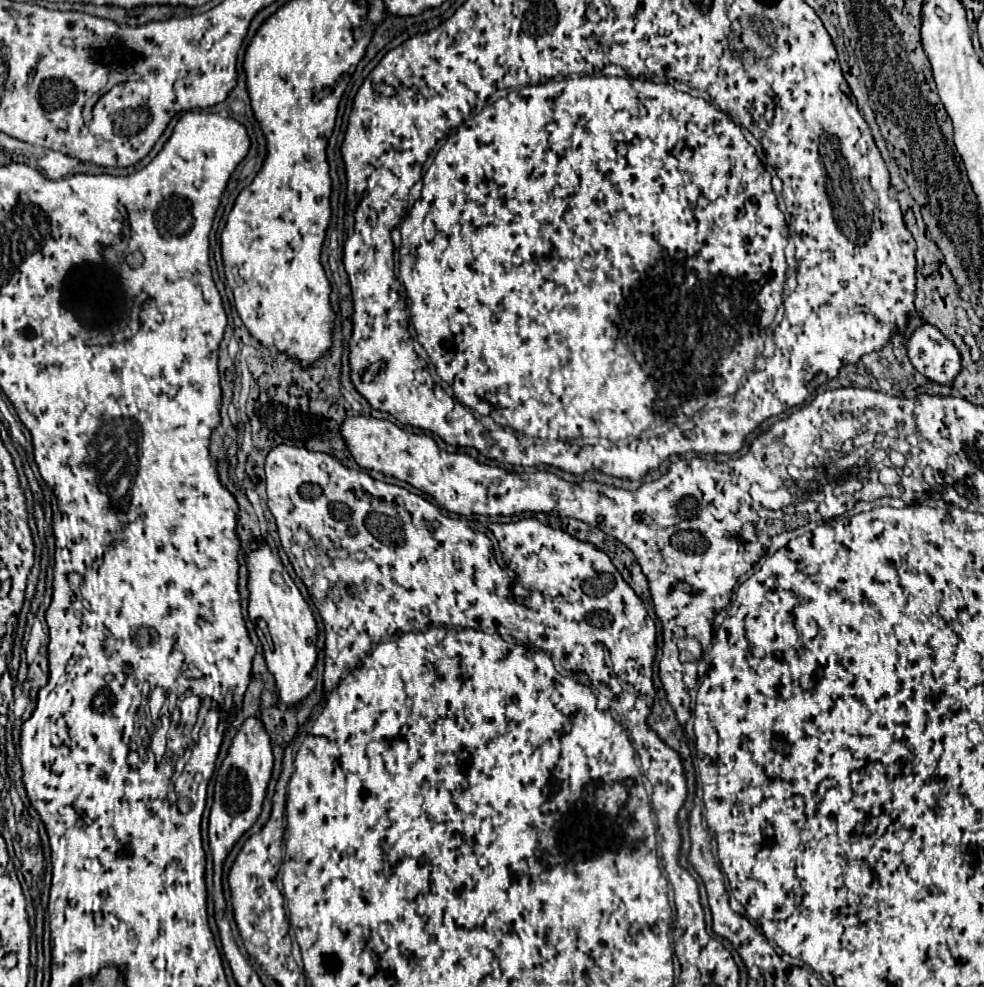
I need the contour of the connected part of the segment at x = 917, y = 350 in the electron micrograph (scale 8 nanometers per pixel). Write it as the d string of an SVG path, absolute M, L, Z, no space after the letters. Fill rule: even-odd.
M922 322L906 340L912 366L938 384L948 384L960 372L960 354L944 334L930 322Z

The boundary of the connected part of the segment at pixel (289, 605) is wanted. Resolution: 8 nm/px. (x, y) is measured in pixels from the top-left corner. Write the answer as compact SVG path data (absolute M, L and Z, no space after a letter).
M256 542L256 550L248 554L248 616L256 626L256 634L264 646L268 670L276 678L278 698L284 708L298 706L316 686L316 640L318 628L308 602L302 598L294 580L282 566L280 558L270 552L266 542Z

